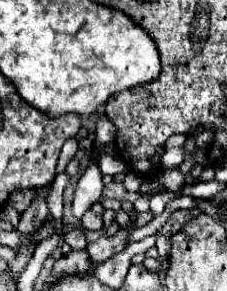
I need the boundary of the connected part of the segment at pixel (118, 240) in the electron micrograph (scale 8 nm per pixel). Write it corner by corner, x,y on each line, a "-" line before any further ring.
120,229
114,237
106,237
102,235
98,241
90,243
88,245
88,257
90,257
90,263
92,265
98,265
98,263
104,263
108,261
112,255
120,253
124,247
126,247
126,237
130,235
130,229

